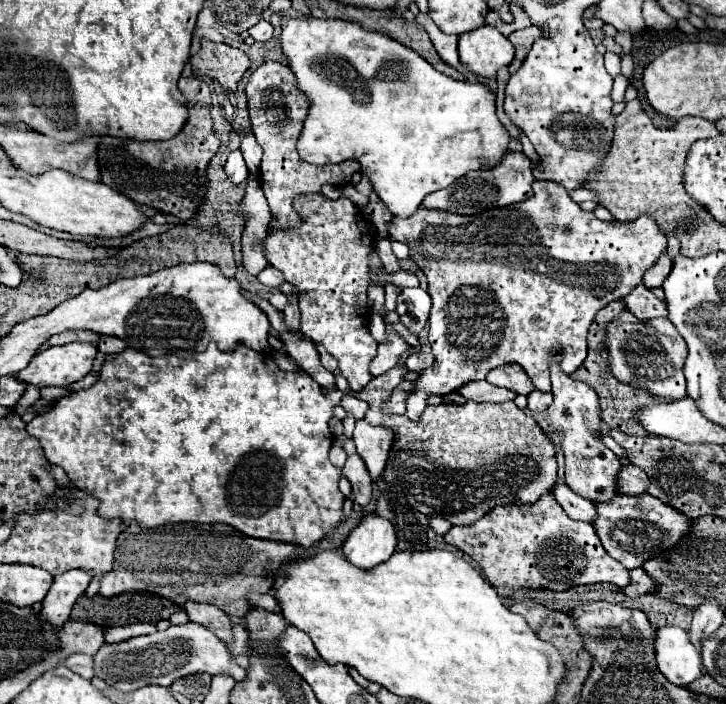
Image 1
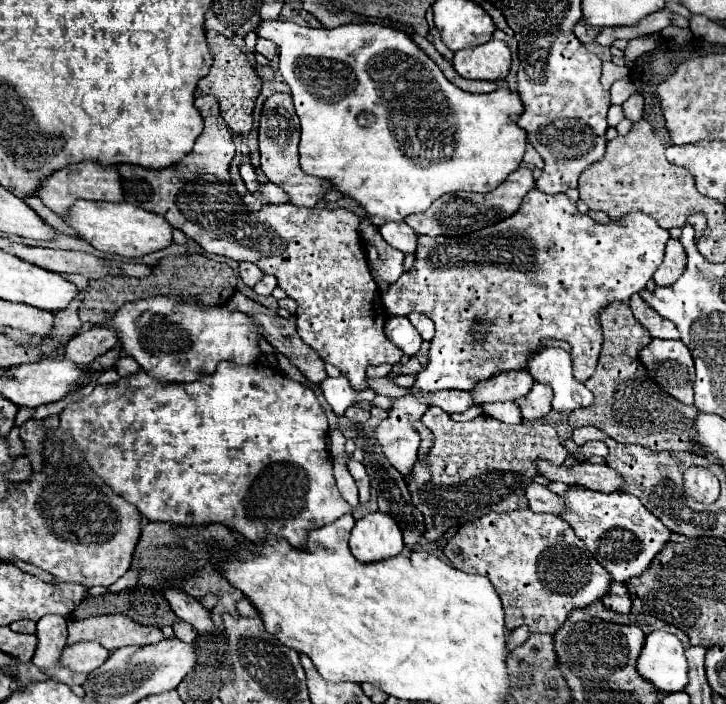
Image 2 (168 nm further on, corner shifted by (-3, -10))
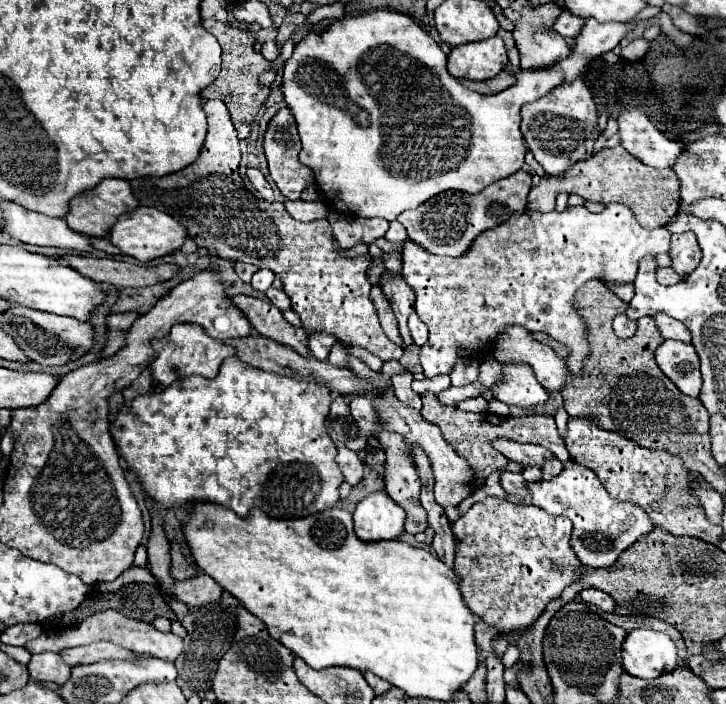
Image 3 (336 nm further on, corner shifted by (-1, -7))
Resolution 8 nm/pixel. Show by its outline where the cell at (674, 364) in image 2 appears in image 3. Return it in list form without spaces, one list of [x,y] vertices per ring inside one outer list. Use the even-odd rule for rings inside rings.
[[[664,341],[656,351],[656,363],[684,395],[698,397],[702,375],[700,361],[692,345],[684,345],[680,341]]]

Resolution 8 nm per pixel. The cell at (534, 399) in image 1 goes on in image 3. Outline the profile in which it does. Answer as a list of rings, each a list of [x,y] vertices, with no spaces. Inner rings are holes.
[[[502,363],[502,381],[492,387],[494,399],[506,403],[506,405],[518,405],[518,407],[542,407],[548,399],[546,389],[536,381],[532,369],[526,363]]]

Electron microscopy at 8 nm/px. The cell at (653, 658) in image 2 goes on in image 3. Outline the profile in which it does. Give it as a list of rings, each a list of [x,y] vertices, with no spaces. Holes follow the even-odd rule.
[[[634,629],[622,643],[622,667],[640,679],[654,679],[676,667],[676,645],[666,633]]]

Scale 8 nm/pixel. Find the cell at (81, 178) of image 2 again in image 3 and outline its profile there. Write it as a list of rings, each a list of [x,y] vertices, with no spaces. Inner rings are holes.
[[[104,179],[96,189],[90,189],[88,193],[82,193],[80,197],[76,197],[64,219],[74,231],[78,231],[82,235],[108,237],[112,225],[118,221],[116,217],[132,213],[136,207],[138,207],[138,201],[132,195],[132,187],[126,179]]]

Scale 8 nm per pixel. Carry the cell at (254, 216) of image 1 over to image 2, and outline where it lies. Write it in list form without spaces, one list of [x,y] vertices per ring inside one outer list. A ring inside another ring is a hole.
[[[240,262],[240,278],[244,280],[246,286],[254,286],[258,280],[262,280],[262,270],[256,266],[256,264],[250,264],[250,262]]]

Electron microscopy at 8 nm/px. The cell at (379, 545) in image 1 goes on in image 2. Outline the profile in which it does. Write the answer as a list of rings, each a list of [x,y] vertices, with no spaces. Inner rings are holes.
[[[372,512],[356,522],[350,534],[350,552],[358,562],[380,562],[404,550],[398,524],[382,512]]]

